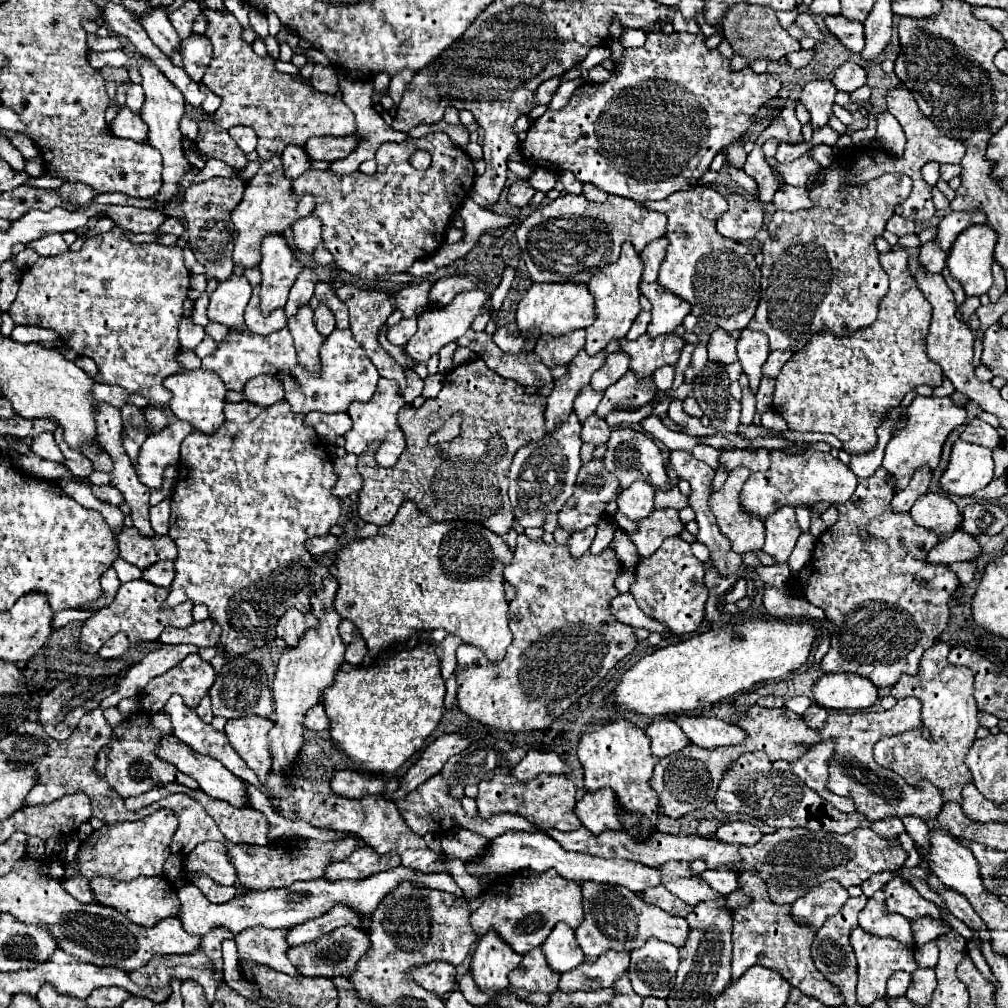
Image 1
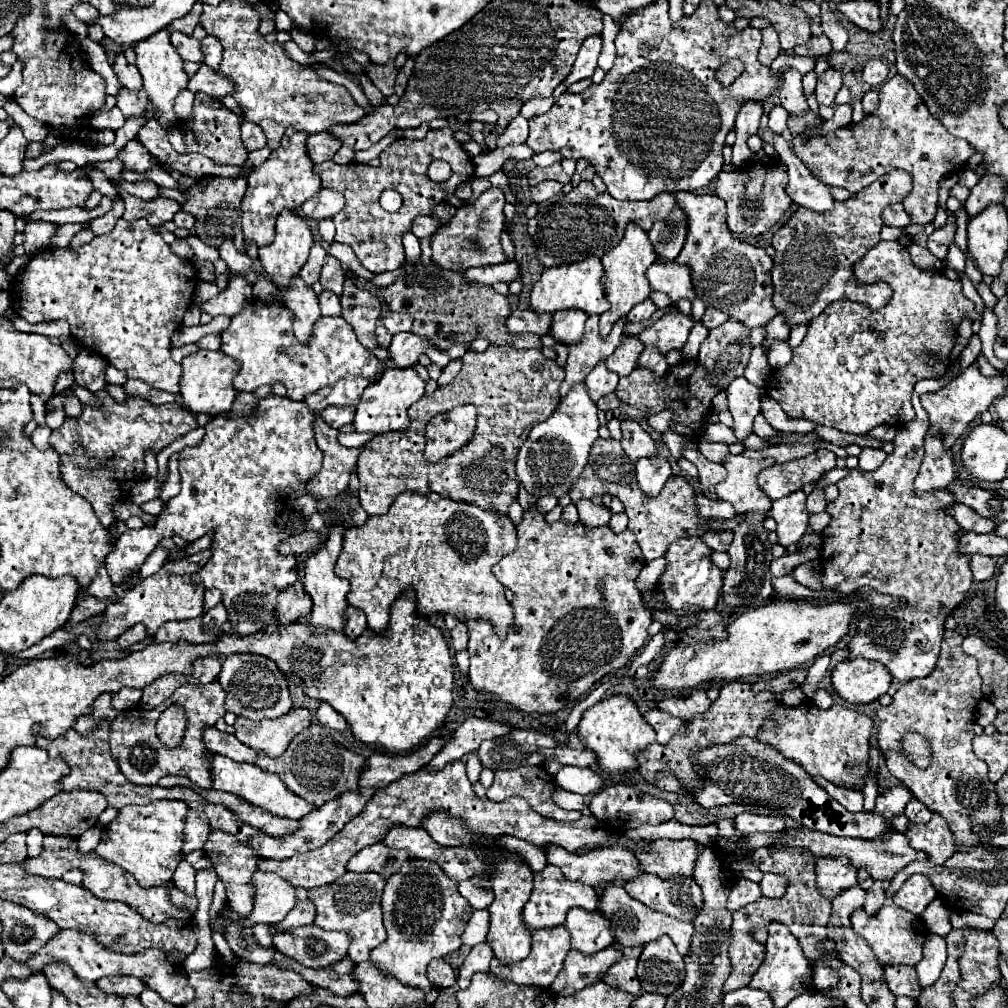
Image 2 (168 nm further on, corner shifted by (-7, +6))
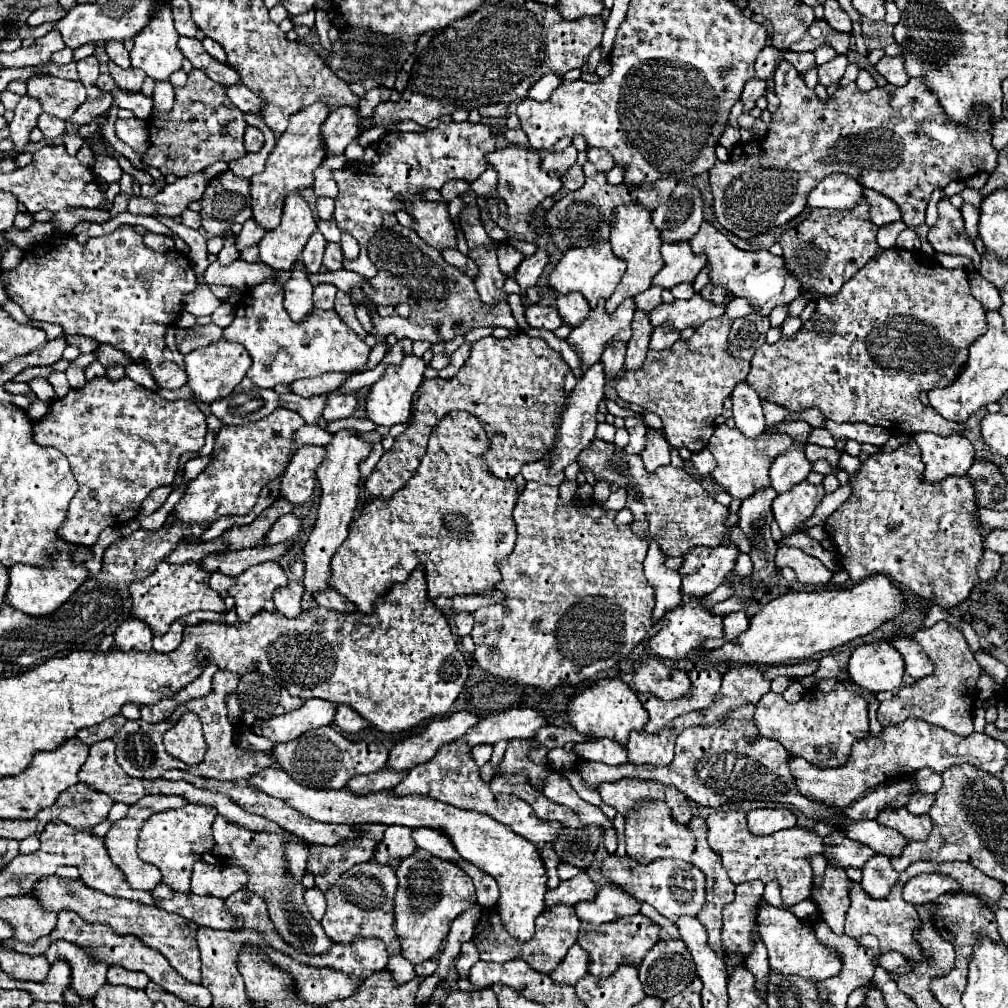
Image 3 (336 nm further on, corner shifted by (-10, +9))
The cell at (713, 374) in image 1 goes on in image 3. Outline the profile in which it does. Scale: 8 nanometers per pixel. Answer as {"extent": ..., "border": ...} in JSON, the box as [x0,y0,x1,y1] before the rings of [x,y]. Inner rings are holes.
{"extent":[729,313,769,359],"border":[[[759,313],[735,319],[729,333],[729,351],[737,357],[751,359],[753,353],[765,343],[765,333],[769,327],[769,317]]]}

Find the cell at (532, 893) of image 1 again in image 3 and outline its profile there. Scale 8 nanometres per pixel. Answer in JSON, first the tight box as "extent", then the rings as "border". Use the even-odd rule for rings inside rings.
{"extent":[545,873,597,907],"border":[[[581,873],[579,877],[573,877],[569,881],[561,881],[561,885],[553,891],[547,891],[545,895],[545,907],[553,905],[575,905],[579,901],[587,901],[595,897],[597,889],[595,883],[587,873]]]}

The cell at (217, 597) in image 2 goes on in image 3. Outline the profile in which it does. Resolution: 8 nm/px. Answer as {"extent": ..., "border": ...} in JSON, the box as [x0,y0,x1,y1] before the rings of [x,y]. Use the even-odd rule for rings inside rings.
{"extent":[209,571,235,598],"border":[[[215,571],[211,574],[209,586],[215,590],[221,598],[228,596],[228,589],[235,584],[235,578],[223,575],[219,571]]]}

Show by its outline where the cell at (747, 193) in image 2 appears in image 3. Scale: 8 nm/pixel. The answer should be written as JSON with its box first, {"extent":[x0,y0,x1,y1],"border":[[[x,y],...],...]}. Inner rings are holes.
{"extent":[709,61,999,239],"border":[[[781,61],[773,73],[773,83],[775,95],[781,103],[771,115],[767,135],[747,143],[739,141],[731,149],[729,161],[719,161],[719,165],[715,165],[709,173],[715,217],[723,229],[739,239],[767,233],[769,229],[795,219],[807,205],[807,193],[819,183],[819,179],[831,173],[851,175],[863,187],[875,189],[877,193],[893,199],[901,209],[901,219],[907,227],[917,227],[925,223],[925,209],[937,187],[943,189],[951,181],[965,181],[981,171],[995,171],[999,153],[991,145],[991,113],[987,113],[987,109],[979,109],[979,133],[971,133],[971,129],[963,129],[963,125],[955,125],[951,117],[947,117],[939,99],[919,79],[909,79],[903,87],[887,83],[885,87],[875,87],[867,93],[859,91],[855,83],[849,83],[821,101],[815,91],[805,85],[803,75],[797,73],[791,63]]]}

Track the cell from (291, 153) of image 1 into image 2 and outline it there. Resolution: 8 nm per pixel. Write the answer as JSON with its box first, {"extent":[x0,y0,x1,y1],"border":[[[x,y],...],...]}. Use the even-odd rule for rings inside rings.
{"extent":[306,132,340,162],"border":[[[320,132],[320,134],[312,134],[308,136],[308,142],[306,142],[306,152],[308,152],[308,158],[312,162],[326,162],[326,160],[332,160],[332,156],[336,154],[336,150],[340,148],[340,140],[336,140],[334,136],[330,136],[328,132]]]}

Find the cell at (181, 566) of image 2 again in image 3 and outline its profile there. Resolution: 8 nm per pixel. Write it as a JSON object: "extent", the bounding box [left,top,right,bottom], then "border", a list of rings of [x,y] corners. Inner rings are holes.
{"extent":[201,545,285,577],"border":[[[273,545],[273,547],[251,547],[251,549],[241,549],[241,551],[233,551],[233,553],[225,553],[225,555],[209,555],[201,561],[203,569],[207,571],[219,571],[223,575],[231,575],[237,577],[239,573],[243,573],[245,569],[249,569],[251,565],[263,563],[263,561],[273,561],[277,557],[285,555],[285,545]]]}

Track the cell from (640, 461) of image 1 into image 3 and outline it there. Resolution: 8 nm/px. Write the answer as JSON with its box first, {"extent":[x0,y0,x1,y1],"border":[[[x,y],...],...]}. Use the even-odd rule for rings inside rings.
{"extent":[625,417,647,454],"border":[[[627,417],[625,419],[625,429],[629,431],[629,445],[625,447],[625,452],[629,454],[641,454],[643,447],[645,447],[645,433],[647,427],[641,419],[637,417]]]}

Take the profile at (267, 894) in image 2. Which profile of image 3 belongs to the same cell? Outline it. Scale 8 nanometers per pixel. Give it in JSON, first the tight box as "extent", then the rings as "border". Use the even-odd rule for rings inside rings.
{"extent":[287,841,309,879],"border":[[[291,841],[287,845],[287,861],[289,861],[289,873],[293,879],[301,879],[305,875],[305,865],[307,865],[307,853],[309,845],[303,845],[303,841]]]}

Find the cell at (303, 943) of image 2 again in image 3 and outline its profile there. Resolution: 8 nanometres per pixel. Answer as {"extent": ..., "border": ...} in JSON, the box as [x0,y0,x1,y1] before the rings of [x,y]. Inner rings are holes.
{"extent":[213,815,331,955],"border":[[[217,815],[213,821],[213,837],[219,849],[219,863],[221,865],[235,863],[245,867],[245,871],[249,873],[249,883],[245,885],[245,889],[265,899],[277,933],[289,945],[309,955],[319,955],[331,947],[331,939],[325,935],[321,923],[315,921],[305,907],[299,909],[299,897],[303,897],[305,887],[299,881],[291,881],[287,873],[287,857],[285,857],[287,845],[283,845],[283,837],[275,837],[275,833],[253,833],[235,823],[229,823],[221,815]]]}

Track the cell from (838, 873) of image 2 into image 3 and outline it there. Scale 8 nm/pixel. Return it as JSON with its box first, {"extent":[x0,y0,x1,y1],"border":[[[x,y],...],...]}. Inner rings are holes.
{"extent":[823,831,875,869],"border":[[[833,831],[831,835],[827,835],[823,839],[823,845],[825,845],[825,855],[833,857],[829,859],[829,863],[835,867],[843,867],[843,869],[845,867],[861,869],[863,863],[875,855],[871,847],[849,839],[843,831]]]}

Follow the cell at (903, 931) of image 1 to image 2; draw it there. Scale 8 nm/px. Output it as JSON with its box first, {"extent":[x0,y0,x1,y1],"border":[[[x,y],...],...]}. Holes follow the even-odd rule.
{"extent":[864,880,888,914],"border":[[[876,880],[874,886],[866,892],[866,904],[864,904],[864,912],[868,914],[876,914],[882,908],[882,902],[886,900],[886,888],[888,888],[888,880]]]}

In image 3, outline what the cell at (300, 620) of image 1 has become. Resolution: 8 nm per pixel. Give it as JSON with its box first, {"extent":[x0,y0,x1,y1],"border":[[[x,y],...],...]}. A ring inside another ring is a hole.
{"extent":[273,561,303,617],"border":[[[291,561],[287,571],[289,583],[273,593],[273,603],[279,613],[285,617],[295,617],[301,613],[301,595],[303,595],[303,561]]]}

